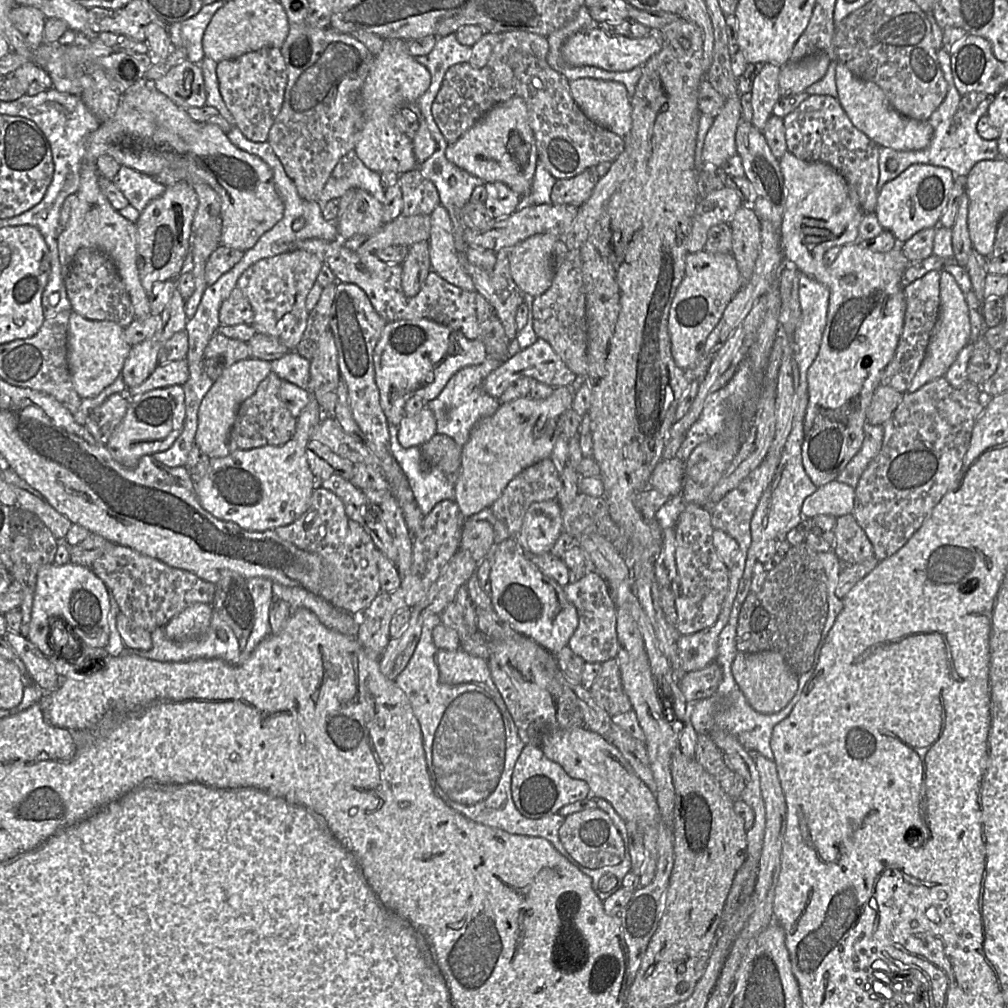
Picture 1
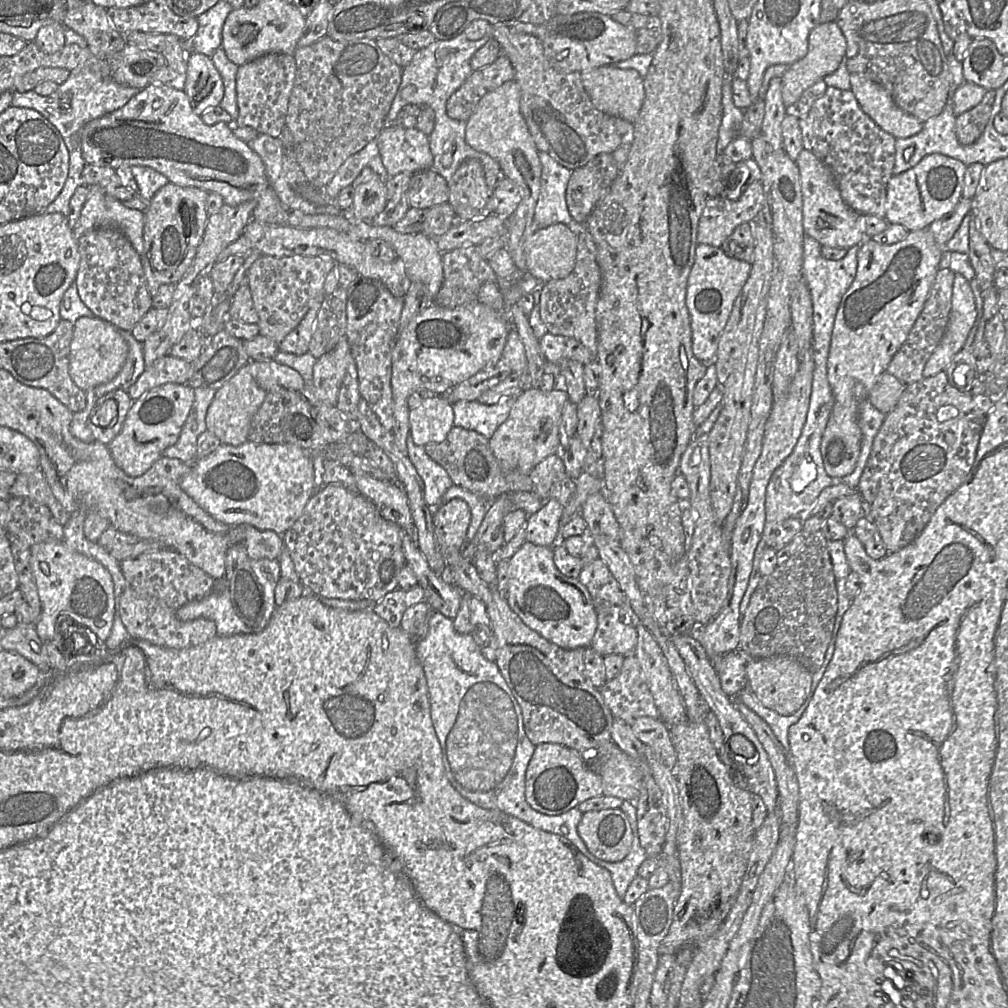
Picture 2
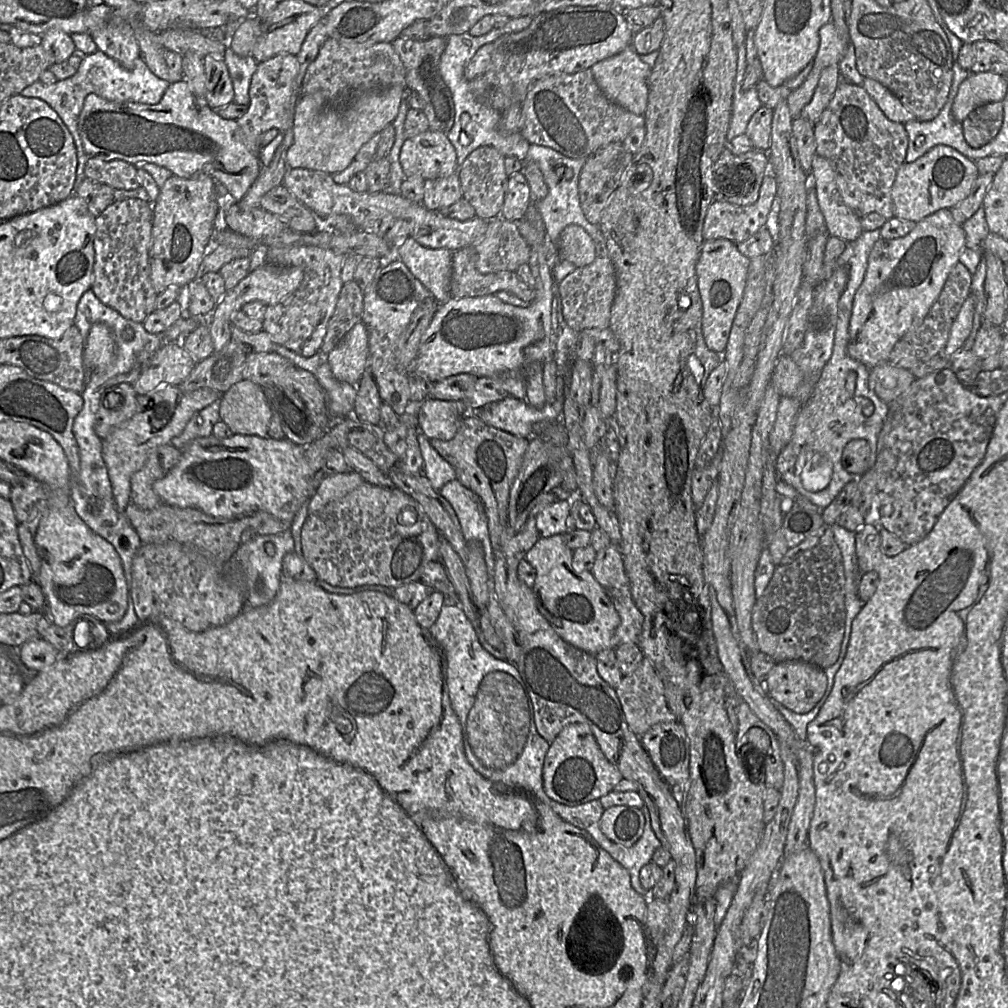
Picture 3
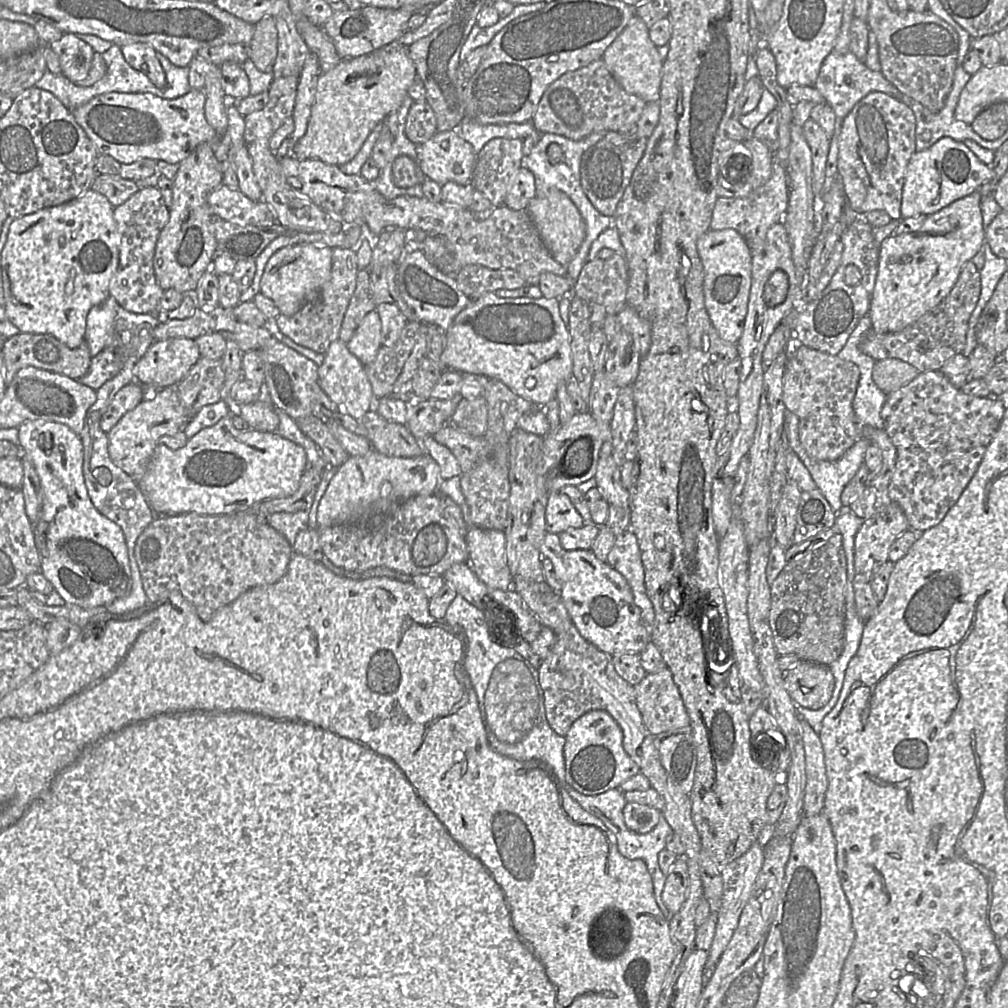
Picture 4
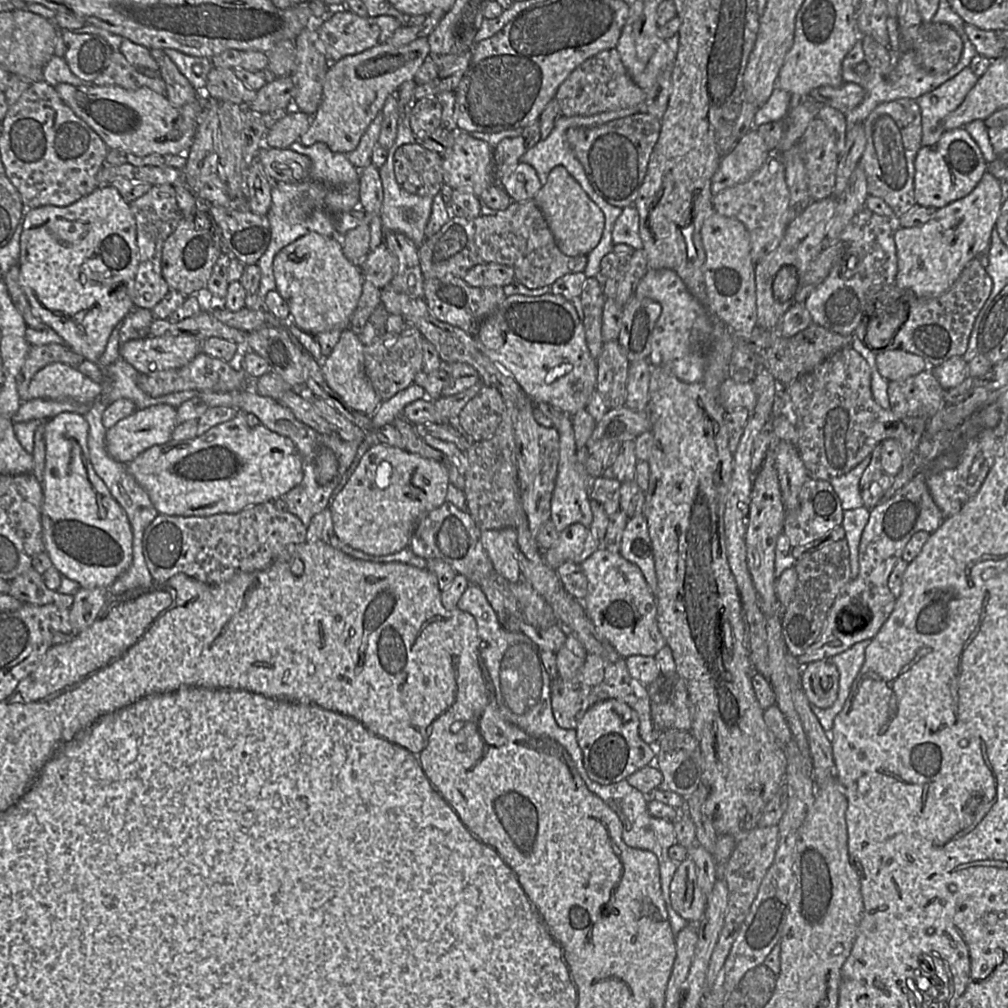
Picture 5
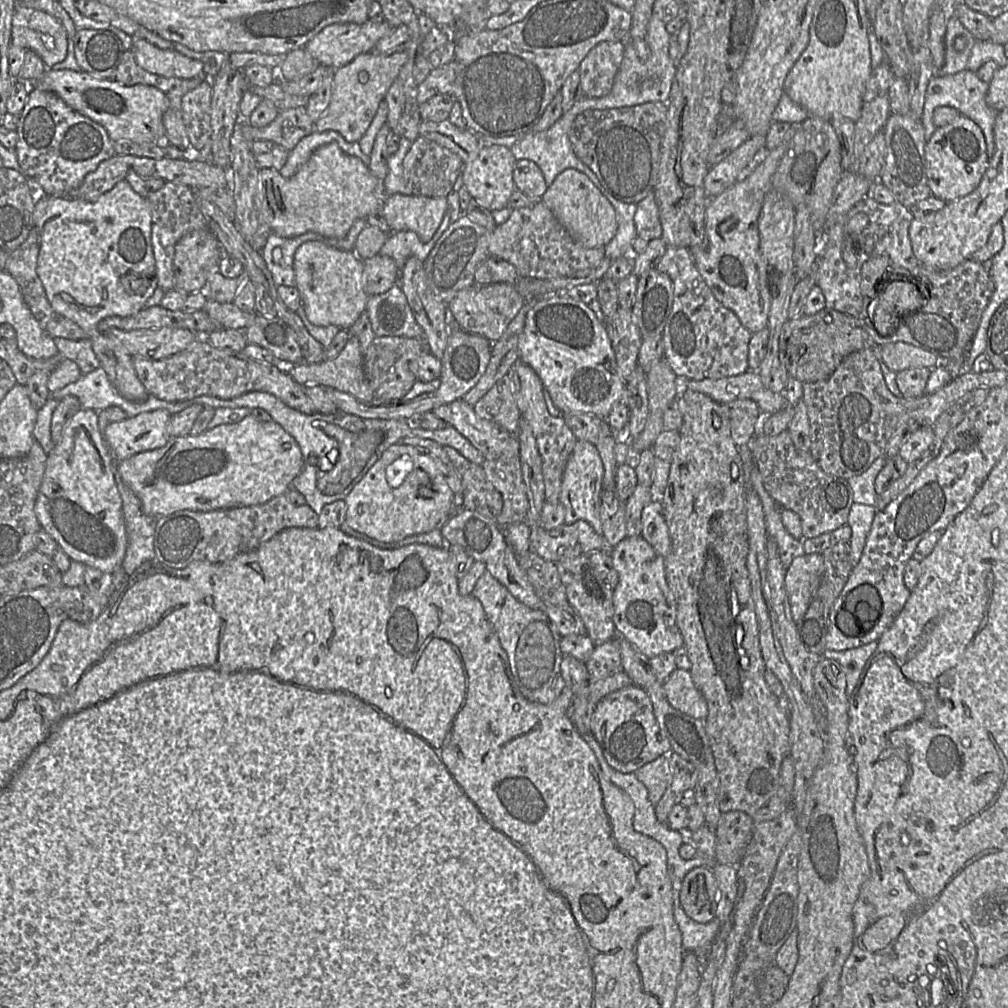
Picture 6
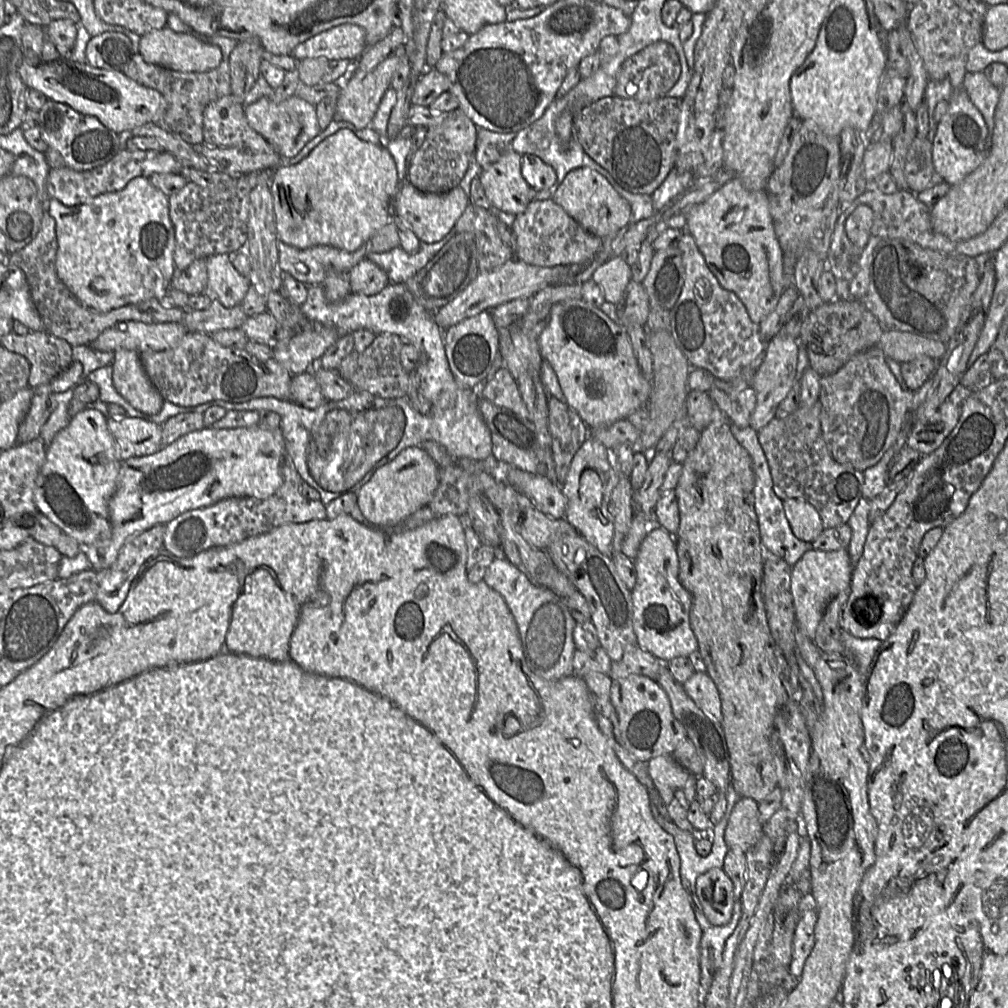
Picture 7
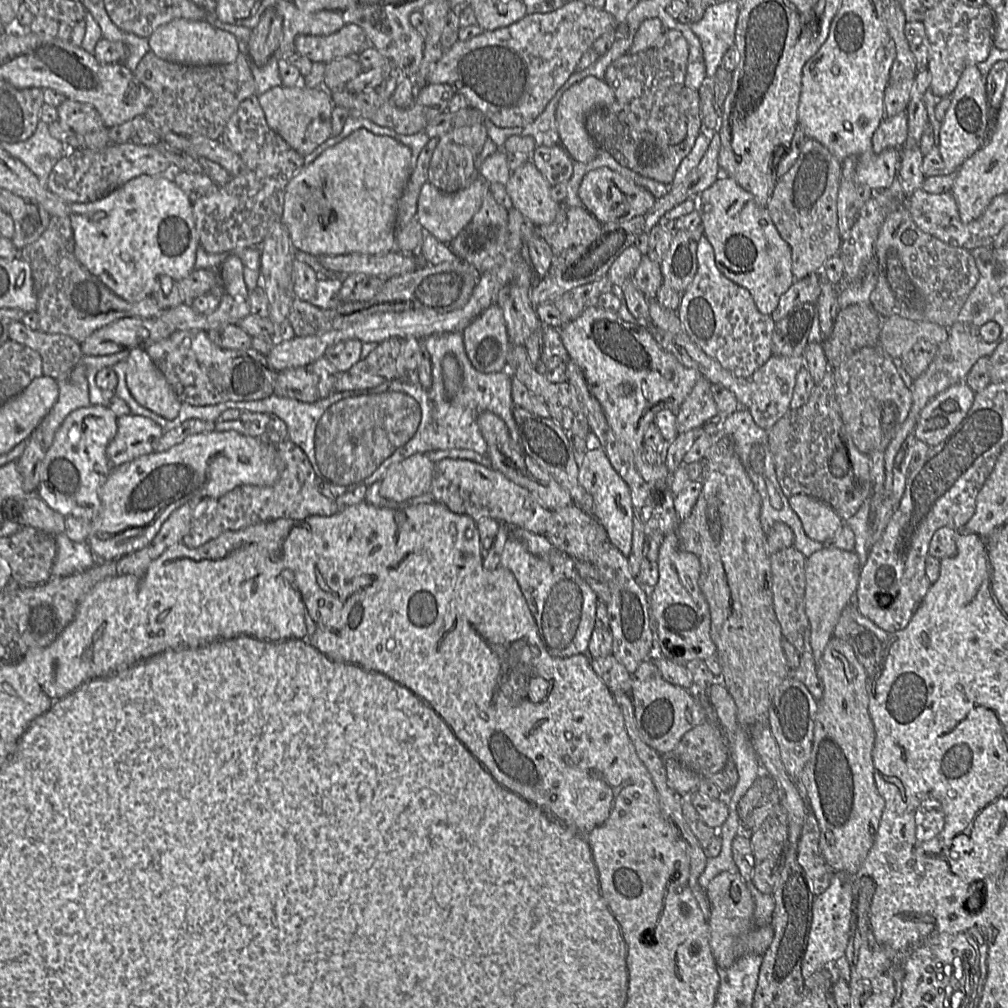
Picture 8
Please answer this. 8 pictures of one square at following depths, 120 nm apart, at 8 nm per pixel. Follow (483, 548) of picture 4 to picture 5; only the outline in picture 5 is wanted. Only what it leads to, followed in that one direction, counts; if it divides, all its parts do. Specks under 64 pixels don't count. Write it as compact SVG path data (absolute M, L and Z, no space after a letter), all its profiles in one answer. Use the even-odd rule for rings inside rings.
M515 527L484 530L480 538L495 571L510 582L520 580L518 535Z

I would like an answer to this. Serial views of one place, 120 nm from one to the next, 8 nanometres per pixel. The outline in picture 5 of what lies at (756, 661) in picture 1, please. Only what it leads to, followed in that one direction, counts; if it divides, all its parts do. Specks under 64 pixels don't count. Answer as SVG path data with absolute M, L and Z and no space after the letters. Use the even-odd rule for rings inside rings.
M828 660L805 665L801 670L801 685L812 706L829 708L837 699L839 672Z

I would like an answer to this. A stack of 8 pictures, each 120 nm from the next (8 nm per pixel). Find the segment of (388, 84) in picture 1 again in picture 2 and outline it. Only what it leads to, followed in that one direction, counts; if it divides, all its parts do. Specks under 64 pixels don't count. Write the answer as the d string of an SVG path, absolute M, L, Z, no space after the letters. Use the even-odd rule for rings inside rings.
M386 124L375 141L389 177L401 173L414 174L430 169L433 164L429 135L416 128Z

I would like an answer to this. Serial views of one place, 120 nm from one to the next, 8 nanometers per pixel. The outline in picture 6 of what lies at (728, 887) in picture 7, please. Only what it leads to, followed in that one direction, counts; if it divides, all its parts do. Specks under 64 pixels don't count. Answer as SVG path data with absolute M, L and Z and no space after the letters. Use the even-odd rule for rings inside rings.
M697 867L685 876L680 904L686 915L698 923L715 919L718 887L712 867Z

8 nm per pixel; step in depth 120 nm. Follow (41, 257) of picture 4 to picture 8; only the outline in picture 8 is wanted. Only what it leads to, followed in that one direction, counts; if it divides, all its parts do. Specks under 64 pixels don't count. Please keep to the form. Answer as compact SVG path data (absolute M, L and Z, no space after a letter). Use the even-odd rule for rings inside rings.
M171 173L158 176L140 175L101 199L69 204L76 259L112 292L128 302L154 295L160 279L171 279L179 283L195 270L199 235L193 217L193 200L173 182ZM130 350L126 361L126 384L135 400L159 416L176 418L182 402L146 350Z

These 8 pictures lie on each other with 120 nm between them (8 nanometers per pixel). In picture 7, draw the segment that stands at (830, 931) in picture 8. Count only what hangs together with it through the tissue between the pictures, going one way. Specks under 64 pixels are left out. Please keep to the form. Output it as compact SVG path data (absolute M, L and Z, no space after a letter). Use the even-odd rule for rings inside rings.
M809 894L802 896L799 903L800 919L794 932L790 973L800 978L804 964L815 944L815 925L817 911Z

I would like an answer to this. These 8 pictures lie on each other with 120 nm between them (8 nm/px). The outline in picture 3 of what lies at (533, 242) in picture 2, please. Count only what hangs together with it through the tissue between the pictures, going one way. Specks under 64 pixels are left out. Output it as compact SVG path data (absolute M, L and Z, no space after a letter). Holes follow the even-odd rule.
M579 226L565 227L555 244L559 261L568 261L576 268L586 266L596 258L595 245L592 239Z

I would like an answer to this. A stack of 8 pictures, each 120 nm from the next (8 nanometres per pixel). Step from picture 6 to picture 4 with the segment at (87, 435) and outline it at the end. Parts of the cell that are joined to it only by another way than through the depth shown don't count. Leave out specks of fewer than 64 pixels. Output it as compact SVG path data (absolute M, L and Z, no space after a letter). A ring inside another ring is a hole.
M36 420L18 427L18 446L21 456L33 464L42 489L42 508L34 525L41 573L67 605L93 608L127 595L131 572L125 536L121 527L103 516L91 502L83 475L84 451L80 436L64 424Z

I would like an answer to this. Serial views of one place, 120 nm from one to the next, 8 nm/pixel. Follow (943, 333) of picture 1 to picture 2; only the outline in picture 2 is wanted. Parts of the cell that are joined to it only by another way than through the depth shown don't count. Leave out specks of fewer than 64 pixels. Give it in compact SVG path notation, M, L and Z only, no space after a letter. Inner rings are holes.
M955 273L948 325L924 367L924 378L945 371L952 358L963 349L976 316L975 298L970 282L961 274Z

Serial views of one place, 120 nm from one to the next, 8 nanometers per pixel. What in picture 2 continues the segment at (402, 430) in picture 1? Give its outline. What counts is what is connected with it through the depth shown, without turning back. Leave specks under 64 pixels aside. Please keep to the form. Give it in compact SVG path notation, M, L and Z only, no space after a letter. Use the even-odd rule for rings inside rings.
M430 396L409 410L409 424L416 445L441 443L454 427L452 404L444 396Z

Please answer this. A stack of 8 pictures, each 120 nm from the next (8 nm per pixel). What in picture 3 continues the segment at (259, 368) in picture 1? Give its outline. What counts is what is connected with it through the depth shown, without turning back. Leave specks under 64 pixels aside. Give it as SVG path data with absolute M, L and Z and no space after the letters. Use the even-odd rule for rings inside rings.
M242 379L222 394L219 415L232 434L268 437L272 410L262 387L250 380Z

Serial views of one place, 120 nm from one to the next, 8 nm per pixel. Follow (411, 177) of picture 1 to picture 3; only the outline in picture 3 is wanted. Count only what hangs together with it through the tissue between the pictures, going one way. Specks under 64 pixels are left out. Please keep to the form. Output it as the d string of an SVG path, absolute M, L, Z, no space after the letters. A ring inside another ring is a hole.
M457 173L450 176L424 180L421 204L429 210L448 207L462 199L461 184Z

